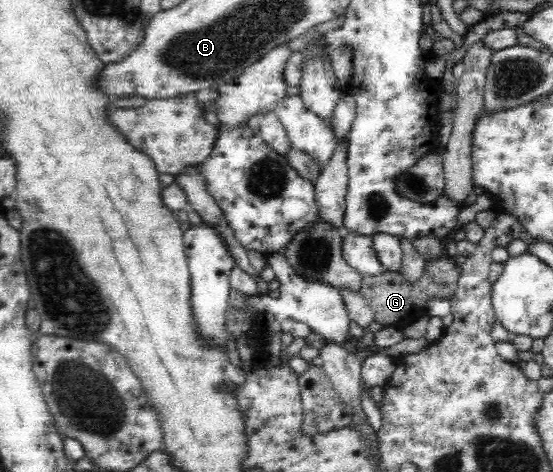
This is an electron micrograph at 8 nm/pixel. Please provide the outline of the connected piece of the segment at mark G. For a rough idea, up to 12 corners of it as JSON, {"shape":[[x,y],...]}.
{"shape":[[454,260],[427,262],[409,285],[386,271],[363,277],[360,293],[375,322],[405,329],[426,316],[425,301],[452,299]]}

